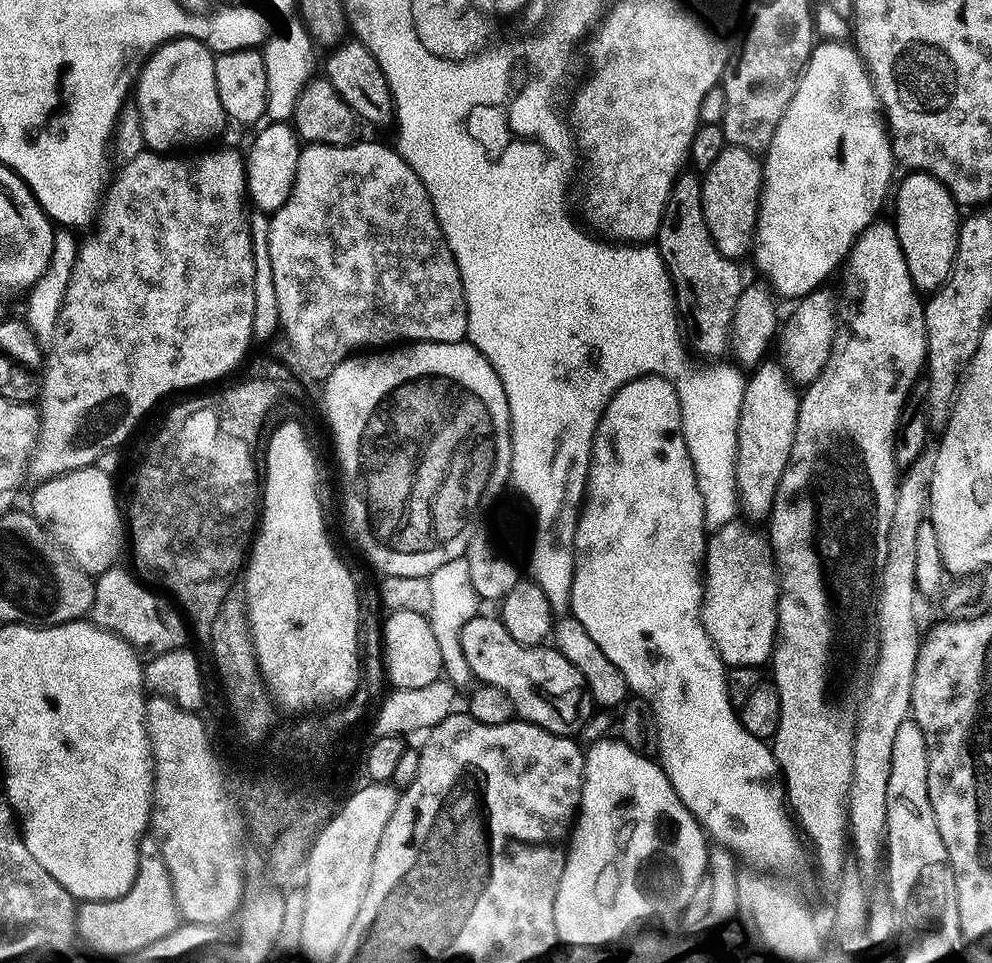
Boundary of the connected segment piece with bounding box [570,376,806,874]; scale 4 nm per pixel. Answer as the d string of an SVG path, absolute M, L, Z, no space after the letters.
M639 376L637 380L626 382L616 391L610 398L610 402L605 406L604 412L600 416L600 421L596 427L596 433L592 439L592 461L588 467L588 486L586 495L582 501L580 515L576 521L576 547L574 555L576 557L576 565L572 571L572 591L570 593L570 614L578 622L582 622L582 626L586 630L586 634L590 634L590 638L598 646L598 650L602 650L602 654L613 664L622 674L622 678L626 678L629 689L639 699L645 700L650 706L650 710L654 710L654 718L658 722L658 738L660 739L660 751L658 753L658 763L664 772L670 778L670 782L674 786L674 790L678 794L678 798L686 806L686 810L690 810L693 818L700 823L701 828L713 841L717 840L724 848L729 848L732 852L737 852L744 860L749 860L749 865L755 866L757 869L771 872L773 874L788 874L784 872L792 872L800 863L803 862L804 856L806 860L806 848L802 843L801 833L798 831L797 825L794 823L793 817L790 815L790 809L786 803L784 794L784 782L780 774L780 767L776 765L776 759L772 753L771 747L761 737L750 734L750 730L746 730L746 726L742 726L737 709L733 707L731 701L728 700L727 678L725 676L726 665L720 659L720 655L716 653L716 648L712 644L711 638L706 634L704 629L704 621L700 619L700 607L704 604L704 549L706 547L706 529L704 526L704 503L702 502L702 494L698 490L698 482L694 474L694 466L690 462L690 454L686 450L686 438L682 434L682 414L680 413L680 399L674 390L674 386L669 380L663 380L660 376Z

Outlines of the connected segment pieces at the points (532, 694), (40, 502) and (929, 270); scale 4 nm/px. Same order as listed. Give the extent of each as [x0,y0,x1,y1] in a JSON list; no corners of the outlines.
[[459,614,594,737],[30,467,122,574],[894,170,962,294]]

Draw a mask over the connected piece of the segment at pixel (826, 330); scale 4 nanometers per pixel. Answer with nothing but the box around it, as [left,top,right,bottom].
[778,286,838,386]

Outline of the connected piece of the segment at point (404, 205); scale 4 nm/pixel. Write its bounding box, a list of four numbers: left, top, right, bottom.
[269,142,468,378]

